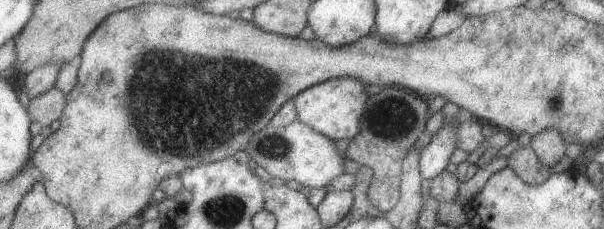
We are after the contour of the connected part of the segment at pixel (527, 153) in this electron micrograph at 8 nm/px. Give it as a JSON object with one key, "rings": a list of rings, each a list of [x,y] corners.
{"rings":[[[530,146],[512,152],[507,157],[506,166],[528,185],[544,183],[551,175],[550,167],[541,166]]]}

